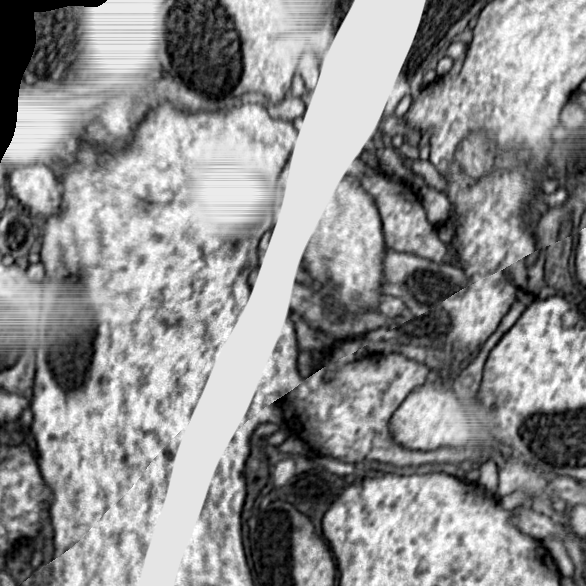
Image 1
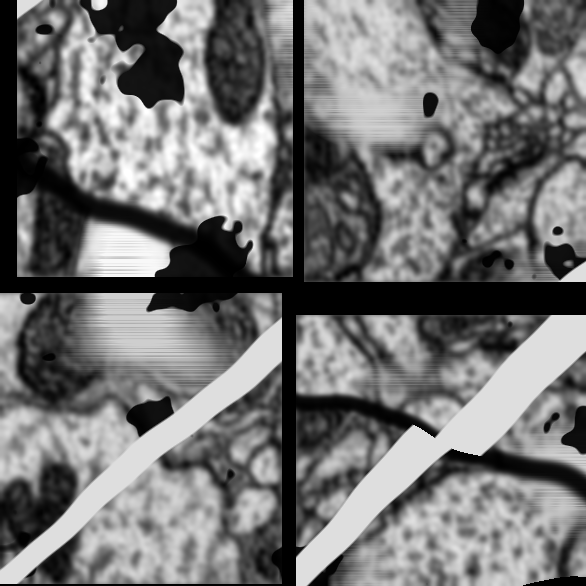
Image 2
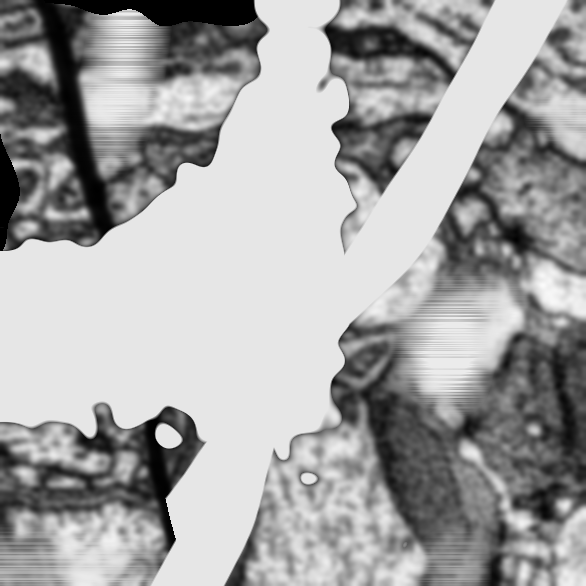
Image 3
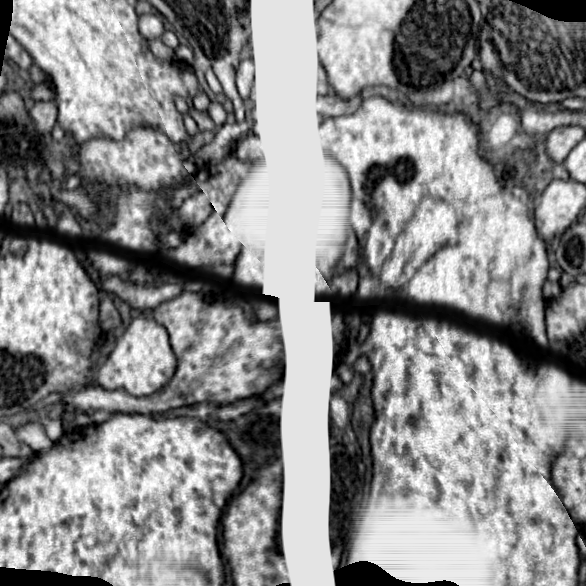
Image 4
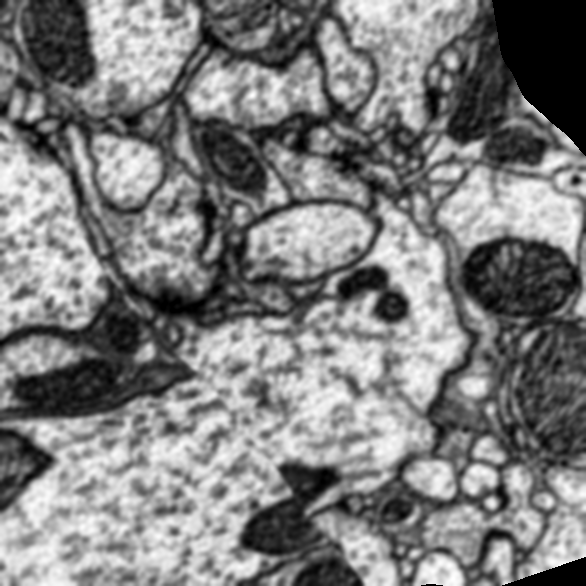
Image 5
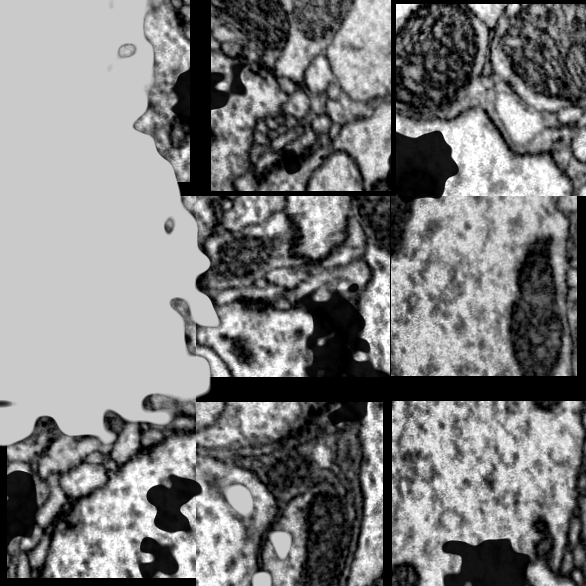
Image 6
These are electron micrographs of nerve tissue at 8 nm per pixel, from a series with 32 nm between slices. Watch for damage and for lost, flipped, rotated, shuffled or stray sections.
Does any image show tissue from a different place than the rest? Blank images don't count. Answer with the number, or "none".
3

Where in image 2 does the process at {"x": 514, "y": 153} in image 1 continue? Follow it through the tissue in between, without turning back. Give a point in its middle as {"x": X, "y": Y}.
{"x": 435, "y": 147}

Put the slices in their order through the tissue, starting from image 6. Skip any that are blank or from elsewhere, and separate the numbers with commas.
6, 2, 1, 5, 4

